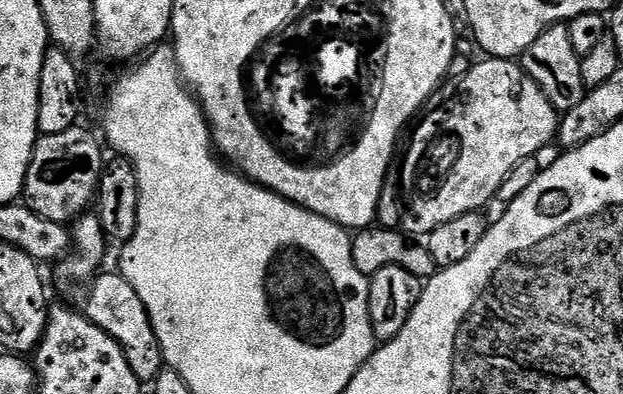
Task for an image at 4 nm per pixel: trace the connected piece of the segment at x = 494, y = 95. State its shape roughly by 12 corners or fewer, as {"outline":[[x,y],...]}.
{"outline":[[516,59],[465,84],[463,150],[407,226],[428,234],[494,203],[559,113]]}

